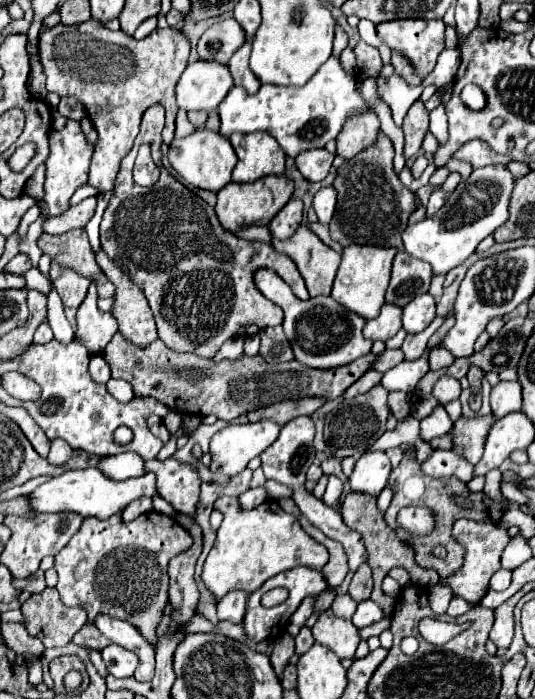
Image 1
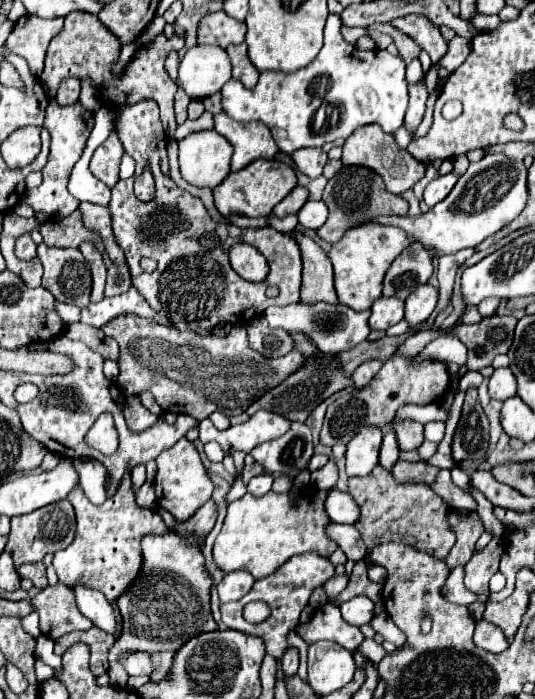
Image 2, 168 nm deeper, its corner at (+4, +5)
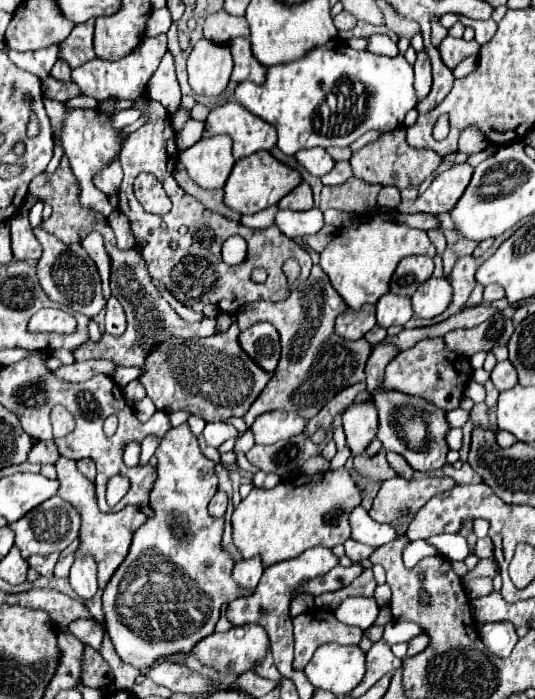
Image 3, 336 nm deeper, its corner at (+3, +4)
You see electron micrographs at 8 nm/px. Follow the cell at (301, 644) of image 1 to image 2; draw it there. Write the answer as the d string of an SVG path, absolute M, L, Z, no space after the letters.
M288 648L280 660L282 668L284 668L284 674L296 674L298 670L298 664L300 664L300 652L298 648Z

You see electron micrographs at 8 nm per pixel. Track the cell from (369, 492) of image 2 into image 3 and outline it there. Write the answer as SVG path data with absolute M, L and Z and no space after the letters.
M381 449L377 455L369 457L365 453L361 455L355 455L355 469L365 475L365 477L371 477L371 479L379 479L379 481L387 481L387 479L393 479L397 477L397 473L389 467L387 459L385 459L385 449Z

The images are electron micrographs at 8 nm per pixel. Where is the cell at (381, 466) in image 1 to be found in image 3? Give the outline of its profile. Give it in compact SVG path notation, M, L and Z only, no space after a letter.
M373 401L353 403L343 413L343 429L353 455L365 451L367 443L377 435L377 409Z

